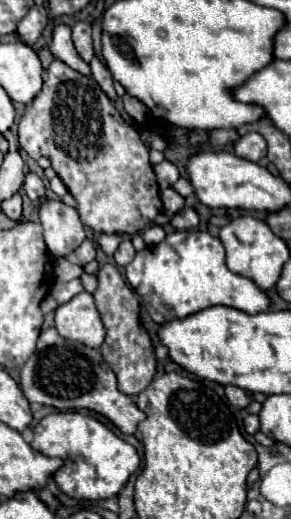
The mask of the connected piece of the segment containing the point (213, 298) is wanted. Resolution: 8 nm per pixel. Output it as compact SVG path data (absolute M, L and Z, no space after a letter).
M177 230L163 242L149 246L125 266L127 282L137 290L155 324L185 320L209 306L231 306L247 314L267 312L271 298L245 276L233 274L225 264L225 248L219 238L199 230Z

